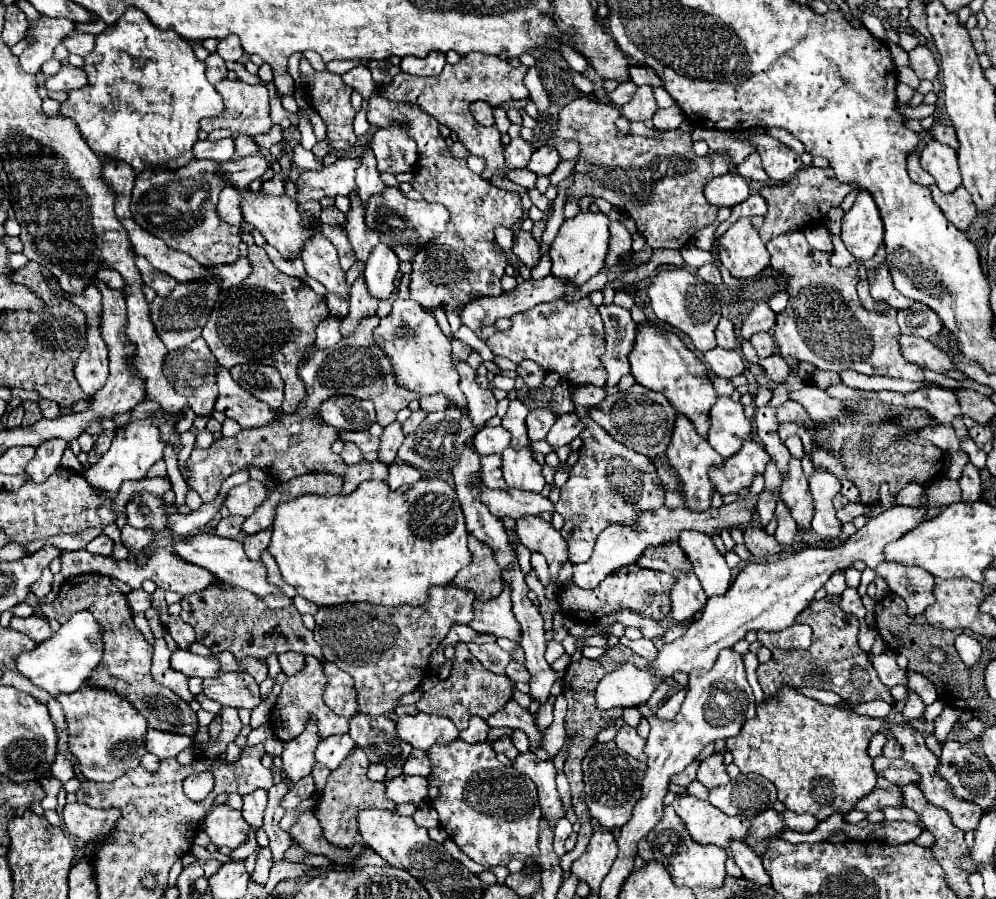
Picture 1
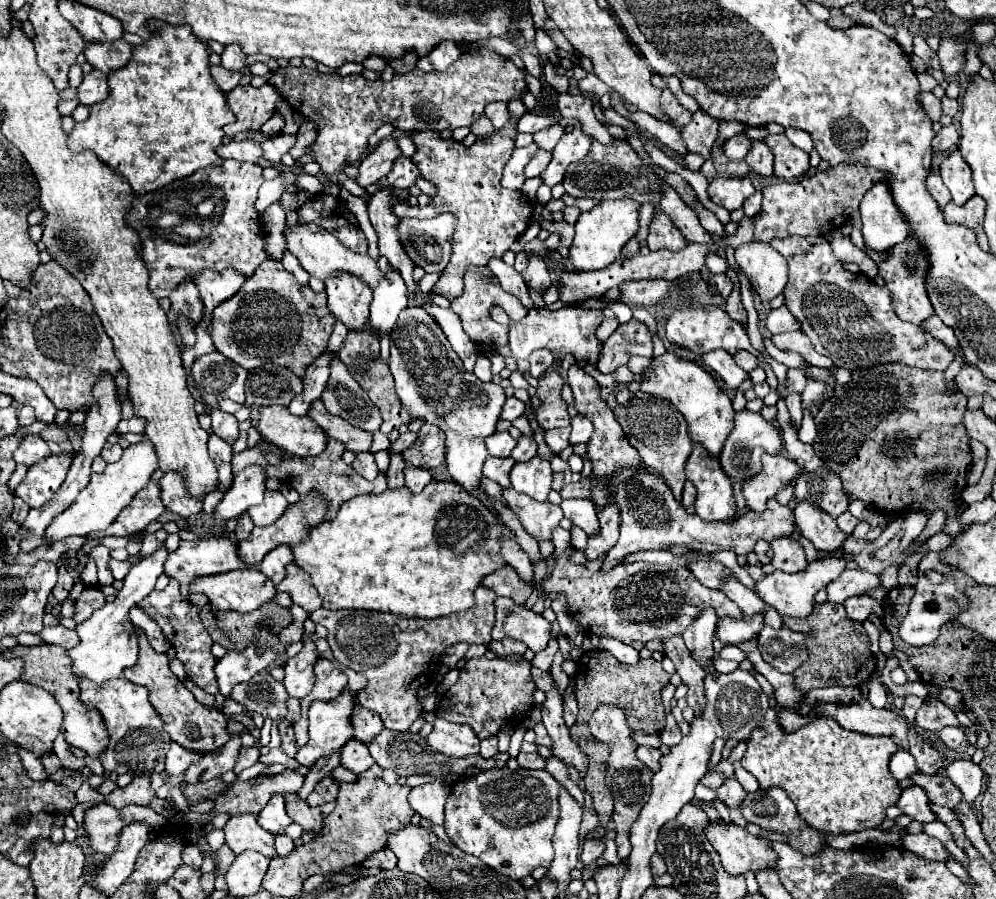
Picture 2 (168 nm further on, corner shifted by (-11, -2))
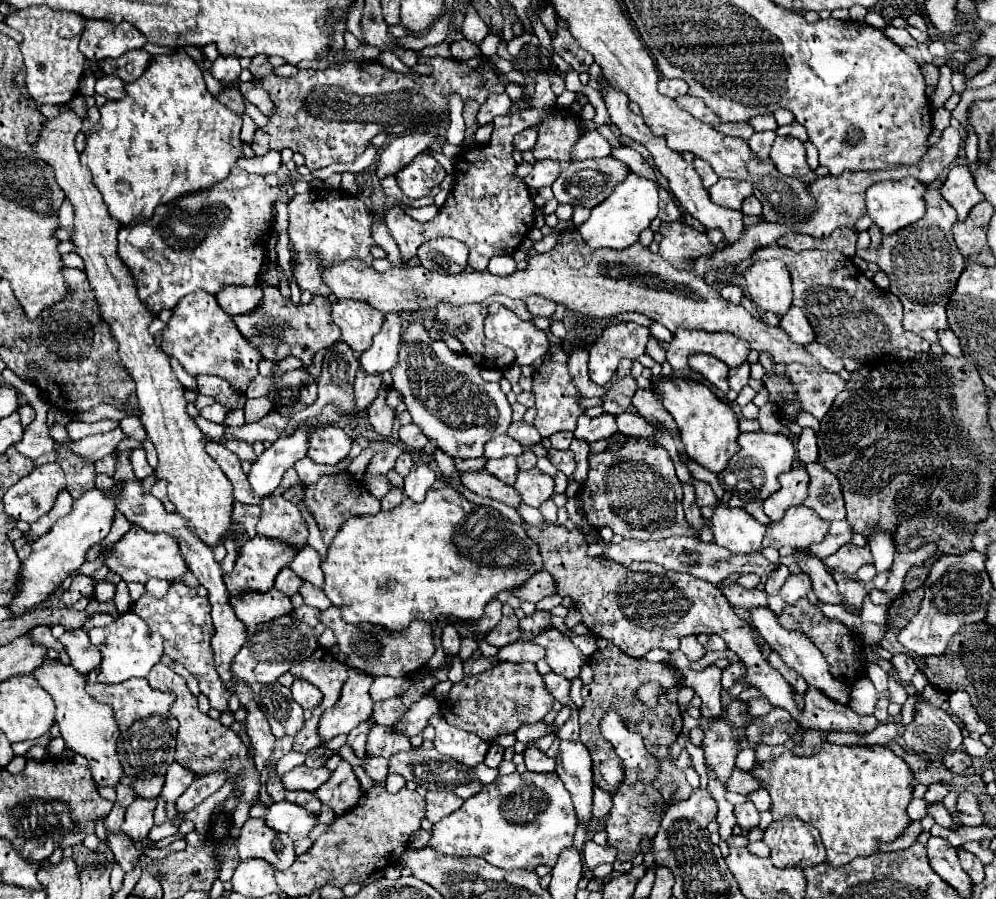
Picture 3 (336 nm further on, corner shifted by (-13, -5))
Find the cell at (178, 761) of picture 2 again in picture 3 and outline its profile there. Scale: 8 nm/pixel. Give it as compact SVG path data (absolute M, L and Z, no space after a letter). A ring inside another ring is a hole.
M172 763L166 771L166 783L164 783L164 789L162 789L162 799L176 803L176 799L190 787L194 777L196 775L190 775L190 771L184 771L182 765Z

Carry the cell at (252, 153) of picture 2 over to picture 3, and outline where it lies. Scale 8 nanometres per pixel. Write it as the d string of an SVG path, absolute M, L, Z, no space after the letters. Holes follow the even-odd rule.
M270 151L262 157L252 157L252 159L240 159L238 167L248 171L248 173L256 173L256 175L268 175L268 173L276 173L282 167L282 159L280 159L280 151Z

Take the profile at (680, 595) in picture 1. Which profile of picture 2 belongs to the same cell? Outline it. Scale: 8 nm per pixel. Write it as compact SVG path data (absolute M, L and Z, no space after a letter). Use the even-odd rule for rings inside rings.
M704 608L694 618L694 622L682 632L682 638L688 646L688 650L704 666L712 664L712 660L708 660L708 656L712 656L714 628L716 628L716 612L714 612L714 608Z

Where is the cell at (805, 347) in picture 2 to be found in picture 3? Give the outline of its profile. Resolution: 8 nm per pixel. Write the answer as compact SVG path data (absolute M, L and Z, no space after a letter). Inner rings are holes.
M810 343L806 345L806 351L810 351L810 355L814 355L820 365L832 373L840 373L844 369L844 363L826 347L826 345L820 345L820 343Z

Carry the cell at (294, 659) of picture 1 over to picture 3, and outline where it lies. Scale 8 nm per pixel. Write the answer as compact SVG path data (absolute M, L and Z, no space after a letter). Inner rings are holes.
M296 679L290 689L292 689L294 701L296 701L298 705L302 705L304 709L314 709L314 707L318 707L318 703L322 701L320 689L314 687L314 685L310 685L310 683L306 683L306 681L302 681L302 679Z

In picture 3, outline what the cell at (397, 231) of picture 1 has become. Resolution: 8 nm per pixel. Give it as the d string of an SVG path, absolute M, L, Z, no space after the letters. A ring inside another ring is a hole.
M432 239L418 249L420 263L434 273L456 275L466 269L468 247L454 239Z

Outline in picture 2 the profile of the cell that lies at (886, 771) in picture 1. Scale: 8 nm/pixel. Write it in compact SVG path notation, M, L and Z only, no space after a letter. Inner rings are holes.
M916 772L910 776L910 780L914 784L918 784L922 790L926 790L928 798L934 804L942 804L948 808L954 808L958 804L958 800L962 798L960 790L942 774L924 774L924 772Z

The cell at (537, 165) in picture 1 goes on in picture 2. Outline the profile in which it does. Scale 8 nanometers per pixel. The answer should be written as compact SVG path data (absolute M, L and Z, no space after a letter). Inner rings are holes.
M574 126L574 130L570 134L564 134L556 144L556 148L552 150L552 160L540 174L544 184L556 186L558 182L562 182L566 168L572 162L582 160L588 154L588 148L590 148L590 138L578 126Z

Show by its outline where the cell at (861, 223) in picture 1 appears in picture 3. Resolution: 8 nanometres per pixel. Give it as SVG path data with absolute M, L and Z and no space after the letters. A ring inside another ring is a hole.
M916 177L882 181L866 191L868 215L882 233L900 231L924 217L926 183Z

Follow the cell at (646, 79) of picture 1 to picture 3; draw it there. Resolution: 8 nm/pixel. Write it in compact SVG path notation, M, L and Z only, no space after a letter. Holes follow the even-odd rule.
M660 79L658 91L670 99L676 99L676 97L688 93L688 83L682 79Z

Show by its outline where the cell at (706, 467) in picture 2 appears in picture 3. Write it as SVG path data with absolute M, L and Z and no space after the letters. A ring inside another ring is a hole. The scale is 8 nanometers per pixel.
M718 503L716 511L714 511L714 517L712 517L712 523L714 523L712 533L714 533L716 545L726 547L732 553L758 553L760 551L760 543L764 539L766 527L760 525L746 509L740 509L740 507L730 509L728 505L720 505Z

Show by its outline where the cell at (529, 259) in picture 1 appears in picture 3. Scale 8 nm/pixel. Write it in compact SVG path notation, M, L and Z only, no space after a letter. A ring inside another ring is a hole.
M536 295L526 299L526 307L534 317L552 317L556 311L554 303L550 303L548 299L538 299Z

